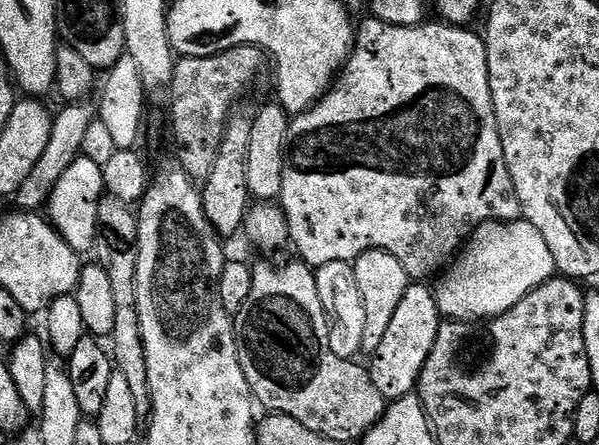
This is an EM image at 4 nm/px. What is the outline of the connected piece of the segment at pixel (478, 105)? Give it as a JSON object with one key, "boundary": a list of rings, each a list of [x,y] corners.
{"boundary":[[[368,18],[364,25],[357,27],[354,32],[354,43],[352,51],[348,53],[348,60],[344,63],[340,70],[339,76],[336,77],[333,85],[329,88],[328,93],[316,102],[313,108],[308,108],[300,116],[291,117],[288,125],[288,133],[286,134],[286,150],[284,151],[284,169],[282,170],[282,194],[279,198],[279,205],[284,209],[286,214],[286,222],[288,223],[288,238],[291,247],[296,247],[296,252],[303,263],[311,266],[313,269],[326,266],[326,262],[342,262],[343,260],[355,262],[363,252],[369,252],[377,248],[383,252],[394,254],[394,258],[398,258],[398,262],[402,262],[402,266],[406,270],[406,274],[413,281],[424,282],[429,278],[427,276],[435,277],[441,270],[447,269],[451,265],[454,257],[459,253],[460,249],[468,242],[469,236],[478,226],[482,226],[491,220],[518,220],[521,219],[522,213],[520,210],[520,203],[518,202],[518,194],[514,190],[514,182],[510,178],[510,170],[506,170],[506,158],[502,154],[502,138],[498,134],[498,122],[494,114],[494,102],[490,94],[490,74],[488,73],[488,48],[484,44],[484,36],[468,32],[467,27],[457,26],[454,24],[446,24],[443,22],[425,22],[422,24],[415,24],[414,26],[394,26],[387,24],[375,18]]]}

